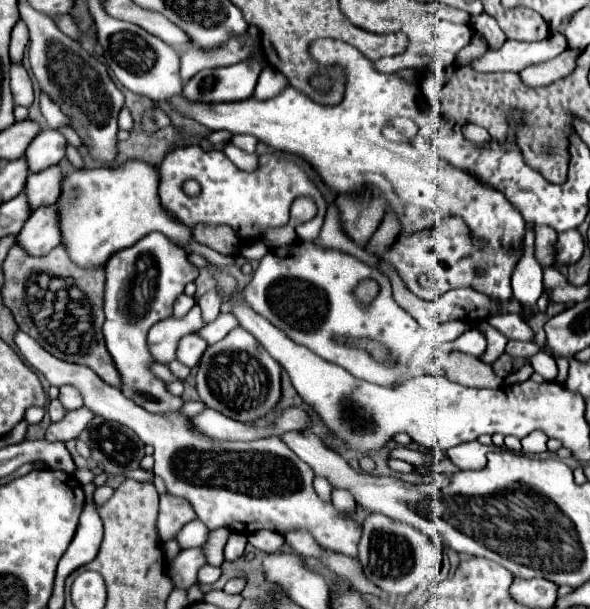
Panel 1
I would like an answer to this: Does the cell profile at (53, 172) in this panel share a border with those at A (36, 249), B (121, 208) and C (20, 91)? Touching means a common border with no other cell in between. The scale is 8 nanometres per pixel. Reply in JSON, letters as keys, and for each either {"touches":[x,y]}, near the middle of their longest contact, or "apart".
{"A":{"touches":[42,207]},"B":{"touches":[58,187]},"C":"apart"}

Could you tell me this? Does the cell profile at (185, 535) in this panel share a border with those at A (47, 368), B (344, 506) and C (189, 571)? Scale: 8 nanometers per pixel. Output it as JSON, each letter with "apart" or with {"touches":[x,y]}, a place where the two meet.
{"A":{"touches":[203,523]},"B":"apart","C":{"touches":[190,548]}}

